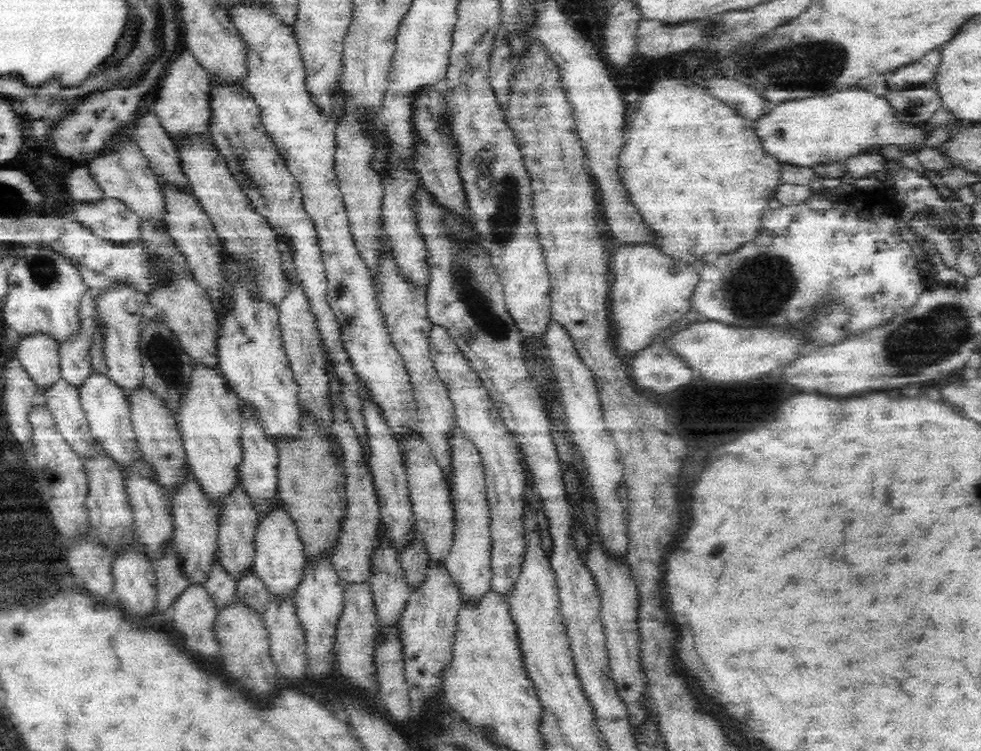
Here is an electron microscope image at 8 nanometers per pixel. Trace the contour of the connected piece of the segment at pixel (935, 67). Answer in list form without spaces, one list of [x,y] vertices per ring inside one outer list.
[[[942,44],[932,46],[926,54],[922,54],[915,61],[894,69],[890,73],[883,73],[887,92],[906,92],[906,90],[938,89],[938,74],[942,64]]]

